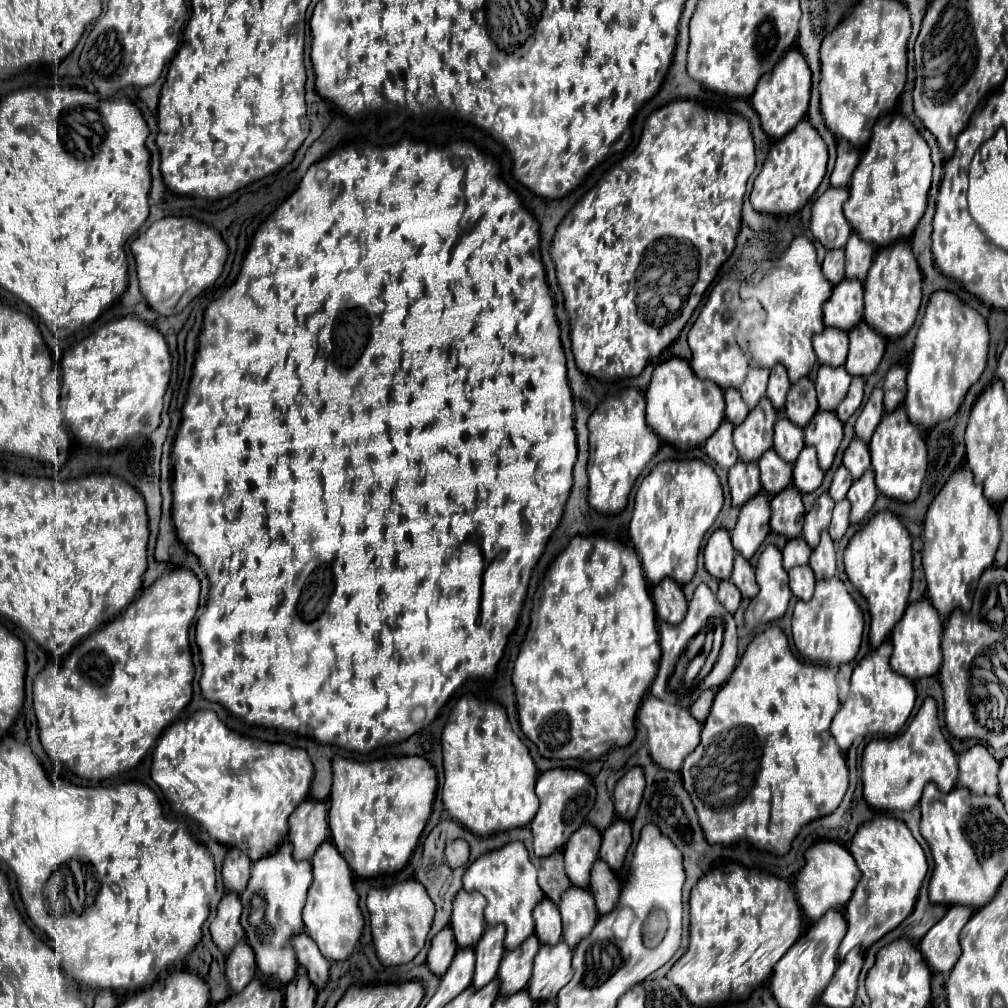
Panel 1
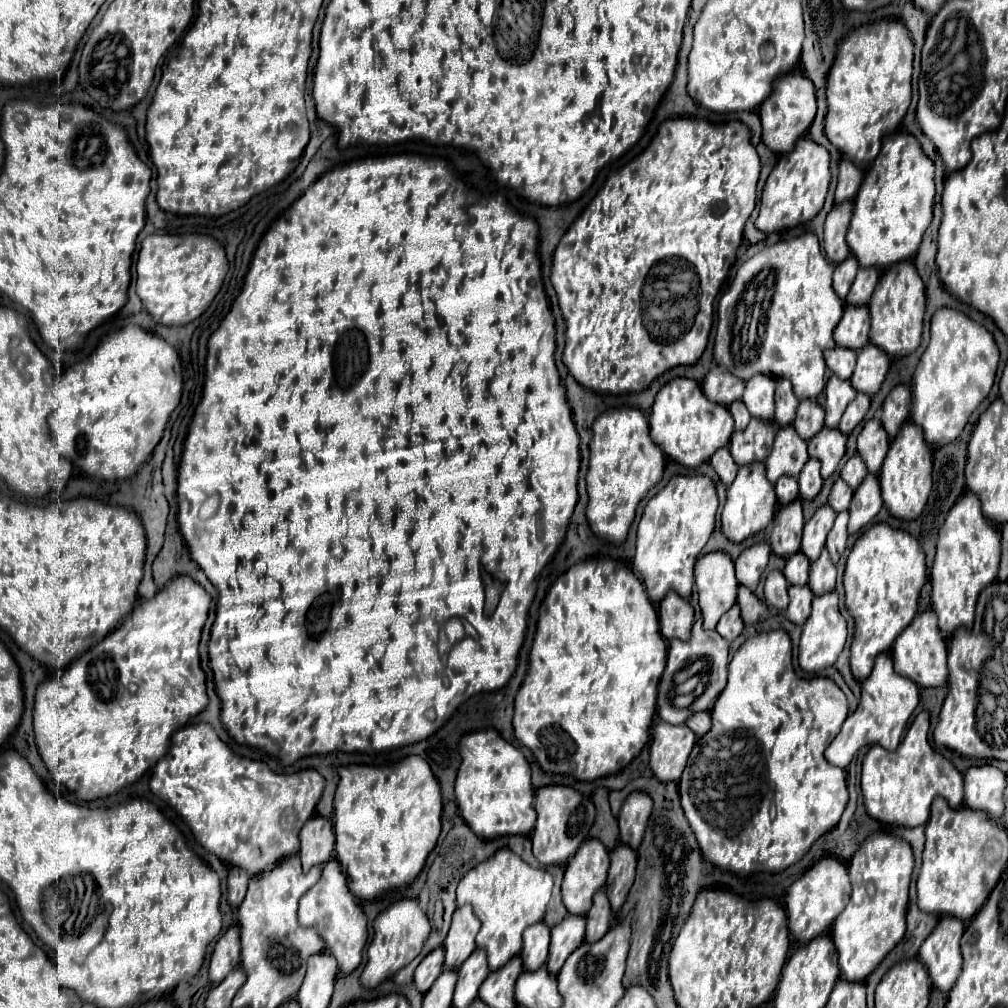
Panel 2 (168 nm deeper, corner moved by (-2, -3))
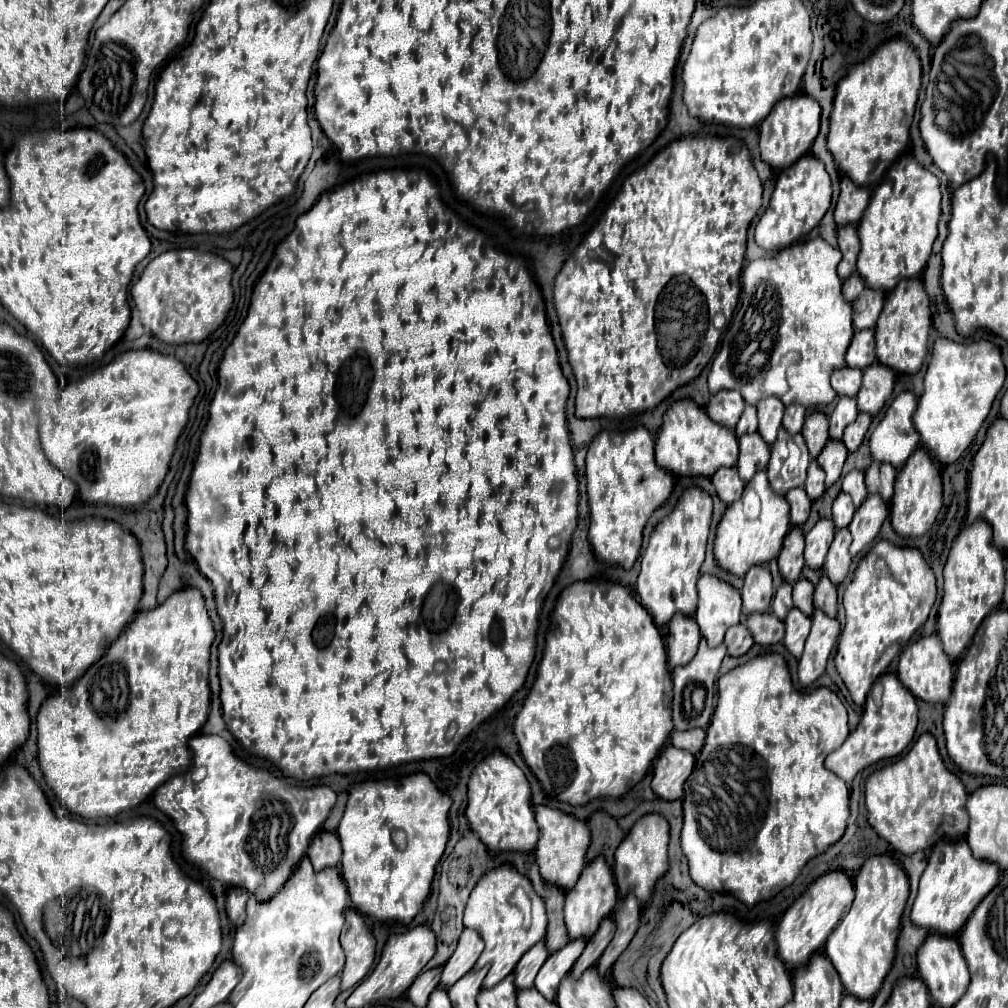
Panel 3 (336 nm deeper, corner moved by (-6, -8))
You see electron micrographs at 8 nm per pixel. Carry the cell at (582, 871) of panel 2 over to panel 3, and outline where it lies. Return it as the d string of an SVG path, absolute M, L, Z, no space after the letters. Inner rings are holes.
M598 856L584 868L576 886L570 892L566 892L564 920L566 920L566 928L570 932L570 938L578 938L578 936L590 938L590 934L594 934L598 930L600 920L614 910L616 902L618 902L618 890L614 886L612 868L608 866L604 856Z

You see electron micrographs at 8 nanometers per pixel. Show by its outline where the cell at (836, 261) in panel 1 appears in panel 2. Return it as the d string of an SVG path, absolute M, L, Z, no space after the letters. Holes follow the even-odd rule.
M852 255L846 261L836 265L836 271L834 271L834 291L838 293L840 299L844 299L848 295L848 289L850 289L850 283L854 281L856 271L858 271L858 261Z

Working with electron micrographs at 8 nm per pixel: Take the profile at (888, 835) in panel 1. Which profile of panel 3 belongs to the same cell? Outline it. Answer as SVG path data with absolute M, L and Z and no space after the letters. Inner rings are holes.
M886 854L870 856L854 878L856 898L850 912L826 942L826 956L832 960L848 994L872 1000L896 958L900 918L908 900L908 876L902 866Z

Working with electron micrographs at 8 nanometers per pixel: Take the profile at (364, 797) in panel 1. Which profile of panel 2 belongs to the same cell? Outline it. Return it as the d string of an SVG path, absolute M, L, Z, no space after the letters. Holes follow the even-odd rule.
M410 755L394 767L348 765L341 766L338 773L340 783L336 789L332 819L336 833L336 859L350 879L348 889L360 901L374 901L386 891L412 883L422 871L428 853L436 847L442 815L440 785L432 775L428 763L418 755Z

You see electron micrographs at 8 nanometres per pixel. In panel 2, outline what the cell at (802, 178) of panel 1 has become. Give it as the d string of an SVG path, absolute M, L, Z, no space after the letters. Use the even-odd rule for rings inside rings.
M808 137L798 139L794 151L788 155L782 155L776 167L772 169L770 177L766 179L766 185L762 191L760 215L756 219L756 229L762 233L776 233L814 219L816 213L822 209L828 187L830 187L828 163L830 163L830 155L822 145L814 143Z

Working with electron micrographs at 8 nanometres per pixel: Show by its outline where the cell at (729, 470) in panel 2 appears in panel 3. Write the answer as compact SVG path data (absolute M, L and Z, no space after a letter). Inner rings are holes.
M720 468L714 476L712 476L712 484L718 492L718 496L722 498L722 502L732 504L734 500L738 500L738 496L742 496L744 490L744 482L738 476L736 468Z

